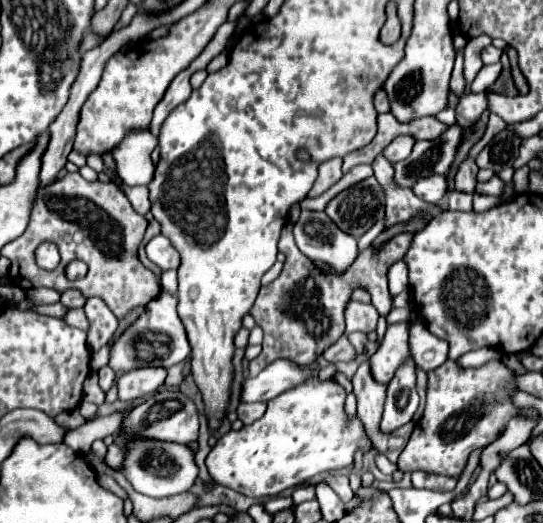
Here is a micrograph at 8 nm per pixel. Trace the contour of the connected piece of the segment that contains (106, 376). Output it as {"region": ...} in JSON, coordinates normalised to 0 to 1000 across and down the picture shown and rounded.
{"region":[[[199,698],[188,702],[180,713],[184,713],[184,740],[188,740],[192,751],[199,751],[199,748],[206,744],[210,728],[214,728],[214,717],[210,717],[210,709],[206,709]]]}

